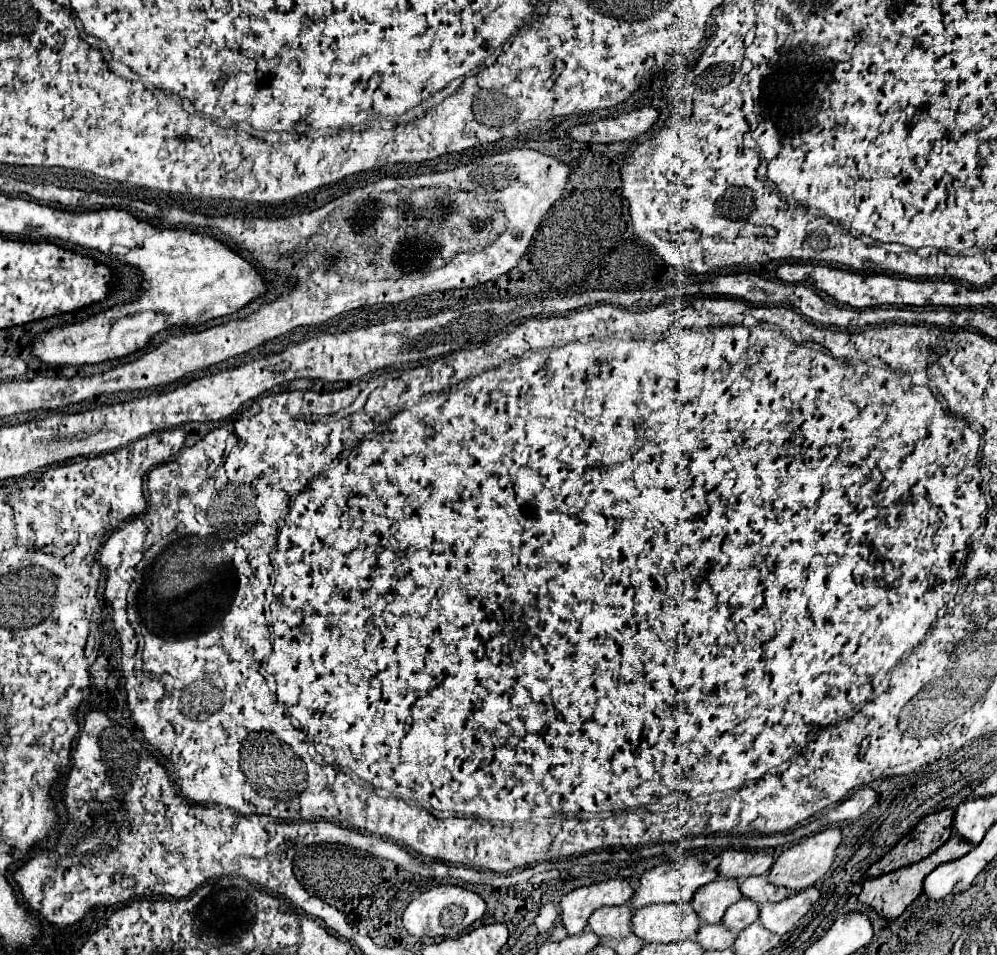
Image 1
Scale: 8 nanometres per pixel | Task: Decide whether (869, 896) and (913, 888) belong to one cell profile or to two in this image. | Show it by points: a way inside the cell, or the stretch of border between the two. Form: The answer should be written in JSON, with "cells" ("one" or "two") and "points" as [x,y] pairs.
{"cells":"one","points":[[884,888]]}

